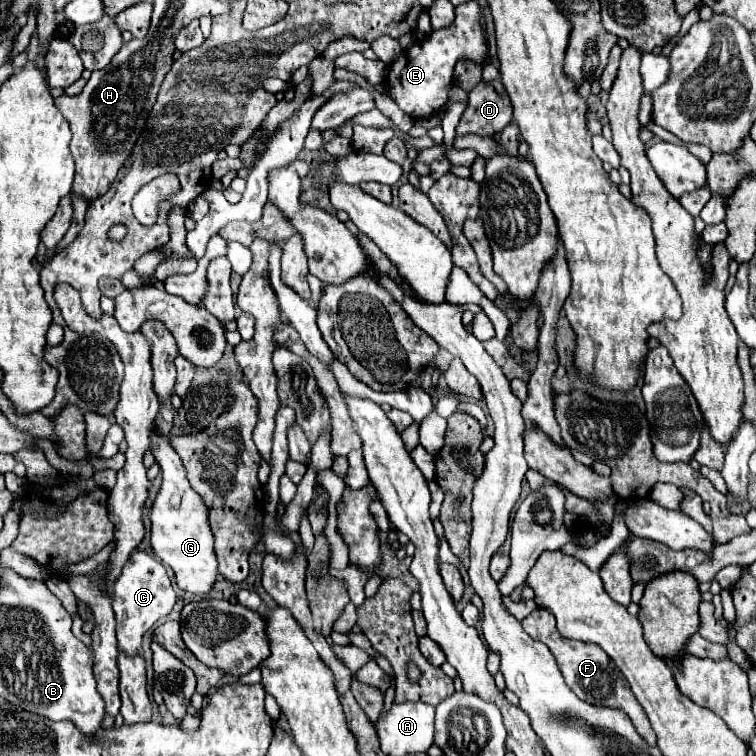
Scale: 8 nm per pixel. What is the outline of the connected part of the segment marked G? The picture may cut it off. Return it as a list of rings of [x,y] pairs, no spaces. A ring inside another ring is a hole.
[[[156,434],[152,454],[156,456],[156,462],[162,470],[162,488],[150,510],[154,554],[174,570],[178,588],[198,596],[208,594],[218,580],[218,560],[214,552],[214,534],[210,530],[206,504],[192,490],[179,456],[166,440],[160,440]],[[178,466],[182,466],[182,470],[178,470]]]

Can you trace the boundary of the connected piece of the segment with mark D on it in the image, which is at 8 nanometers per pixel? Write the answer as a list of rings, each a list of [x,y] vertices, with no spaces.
[[[500,80],[480,82],[468,94],[468,108],[464,110],[456,136],[478,134],[494,136],[512,122],[512,104]]]

